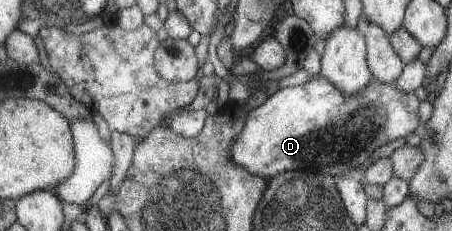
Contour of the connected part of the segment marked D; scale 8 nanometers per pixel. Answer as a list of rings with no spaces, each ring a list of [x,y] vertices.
[[[314,76],[314,78],[311,78],[302,85],[280,88],[274,94],[268,96],[259,106],[252,108],[247,113],[243,129],[240,130],[240,133],[236,136],[234,143],[231,145],[231,158],[237,166],[243,167],[247,172],[251,172],[252,175],[263,177],[266,180],[284,170],[301,169],[312,169],[325,176],[338,177],[340,174],[344,173],[344,171],[355,170],[355,168],[357,168],[374,149],[380,147],[380,145],[385,144],[387,141],[395,140],[398,137],[405,137],[413,133],[418,125],[418,104],[419,100],[414,92],[400,91],[399,88],[394,85],[394,82],[384,83],[371,79],[370,85],[359,94],[346,95],[341,92],[339,88],[334,87],[325,77],[320,76],[318,79]]]

